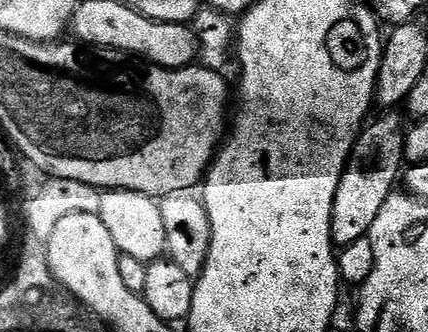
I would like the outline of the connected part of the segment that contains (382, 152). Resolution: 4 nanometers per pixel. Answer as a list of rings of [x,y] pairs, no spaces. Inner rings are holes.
[[[384,111],[379,115],[377,121],[369,120],[361,128],[359,137],[356,138],[356,145],[352,149],[352,156],[348,159],[348,166],[338,185],[338,195],[334,197],[334,211],[332,212],[332,243],[337,247],[343,247],[354,243],[358,239],[367,237],[374,219],[378,219],[378,211],[382,211],[382,203],[397,188],[402,177],[402,170],[405,168],[404,159],[404,135],[406,132],[405,118],[399,117],[399,112]]]

